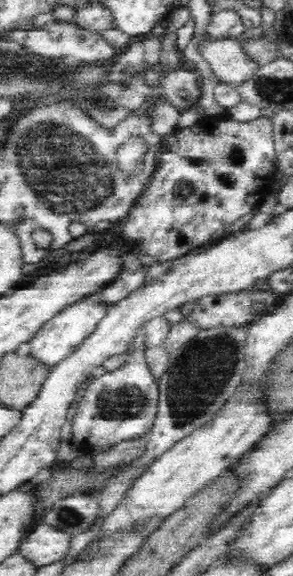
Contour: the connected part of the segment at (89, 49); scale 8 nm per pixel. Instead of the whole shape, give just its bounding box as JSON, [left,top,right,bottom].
[26,23,116,63]

